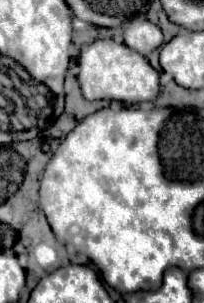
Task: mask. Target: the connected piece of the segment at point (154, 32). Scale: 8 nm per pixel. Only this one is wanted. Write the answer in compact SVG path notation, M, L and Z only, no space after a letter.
M143 17L131 19L125 25L123 37L125 37L125 45L127 47L131 47L133 51L143 53L143 55L147 55L153 49L159 49L163 45L163 33L161 33L161 29L155 23L143 19Z

